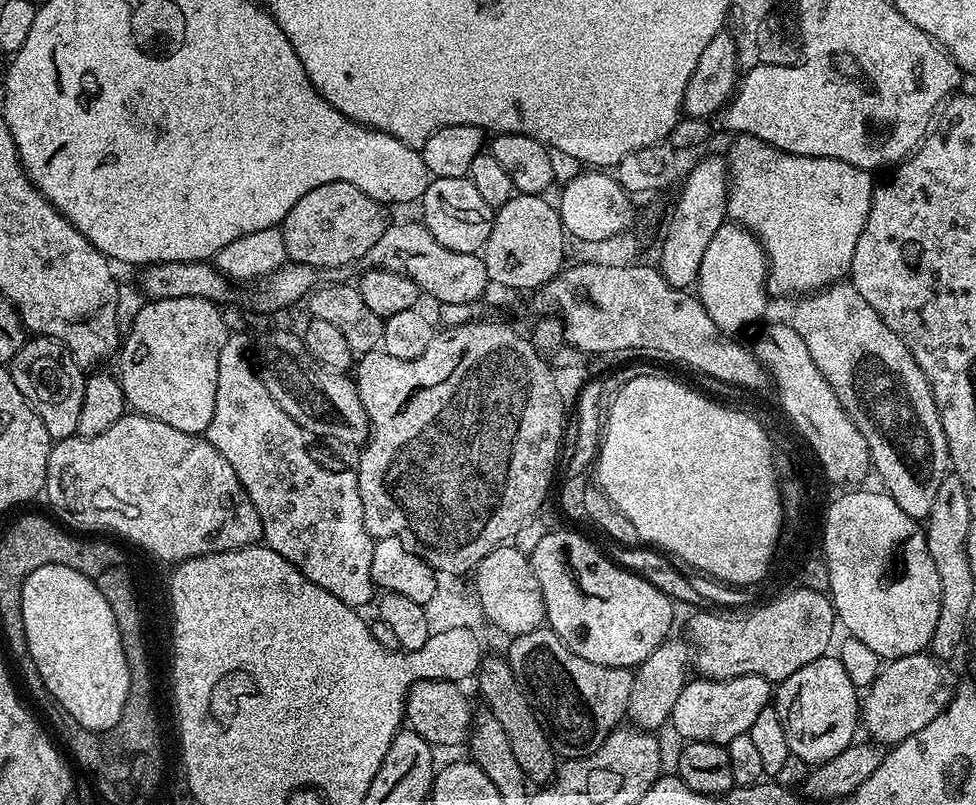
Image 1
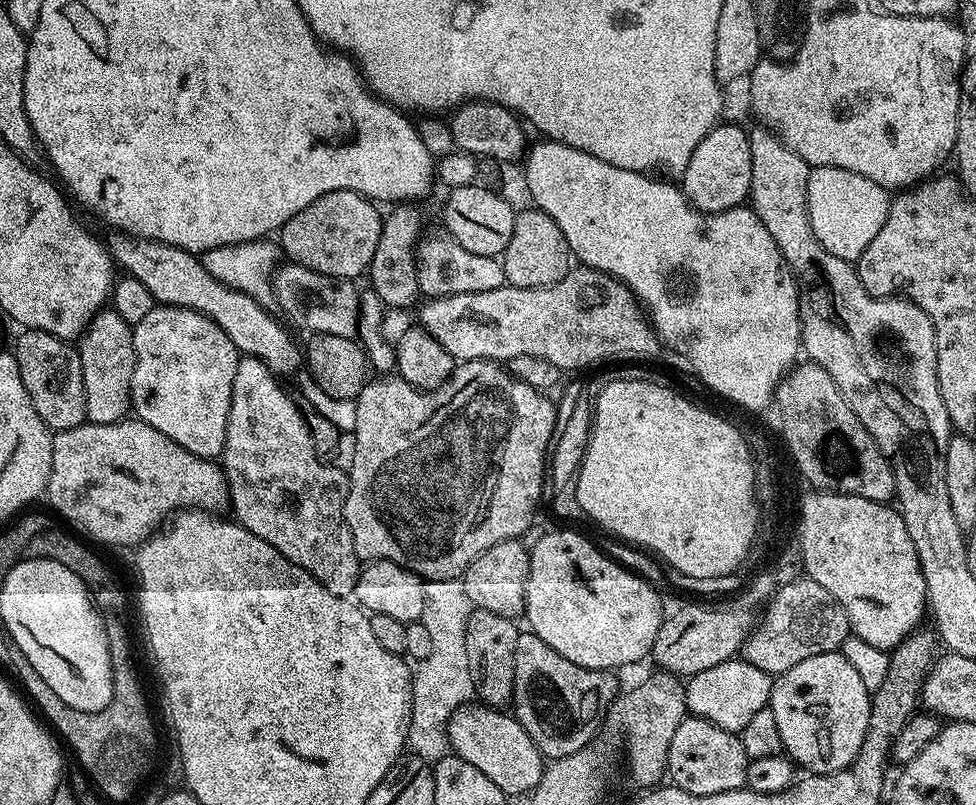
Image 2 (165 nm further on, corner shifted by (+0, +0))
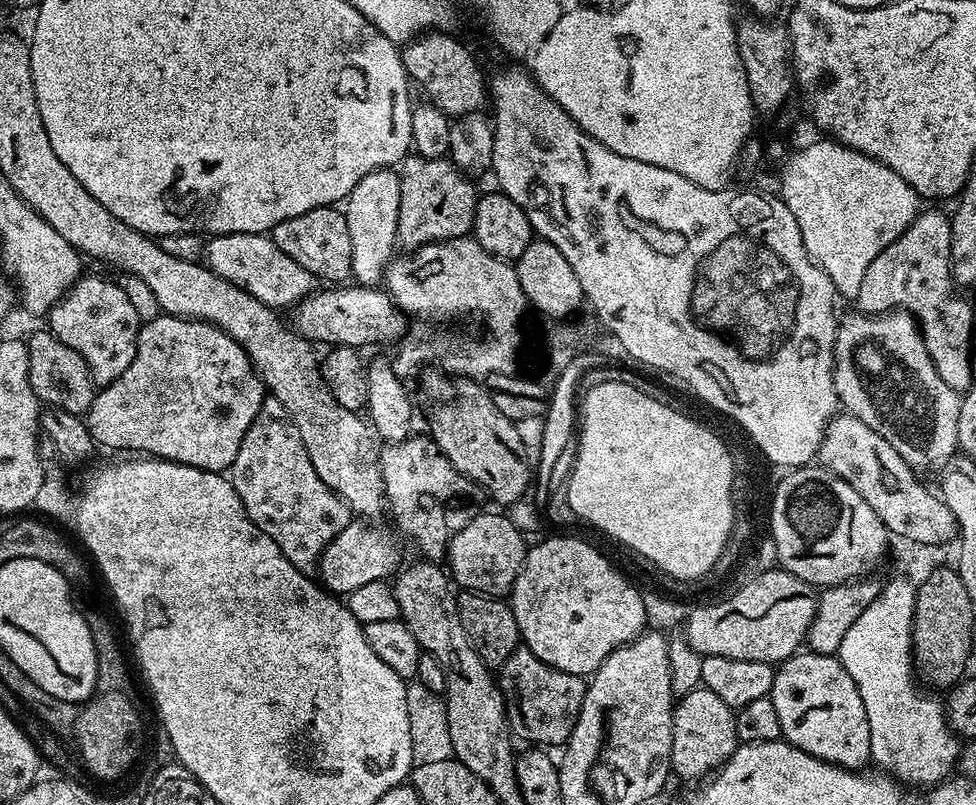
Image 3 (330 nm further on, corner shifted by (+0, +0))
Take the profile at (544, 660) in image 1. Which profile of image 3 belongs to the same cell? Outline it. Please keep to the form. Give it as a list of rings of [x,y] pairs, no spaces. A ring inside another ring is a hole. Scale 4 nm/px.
[[[516,648],[498,669],[508,727],[532,746],[563,745],[570,738],[588,689],[585,677],[566,674],[538,658],[530,649]]]

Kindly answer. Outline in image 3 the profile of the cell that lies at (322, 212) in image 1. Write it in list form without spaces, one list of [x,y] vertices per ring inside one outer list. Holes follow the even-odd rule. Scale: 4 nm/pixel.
[[[339,207],[315,208],[298,214],[298,218],[286,218],[286,222],[278,222],[278,226],[272,228],[270,235],[285,254],[290,254],[298,266],[306,266],[317,281],[344,282],[351,277],[350,230]]]

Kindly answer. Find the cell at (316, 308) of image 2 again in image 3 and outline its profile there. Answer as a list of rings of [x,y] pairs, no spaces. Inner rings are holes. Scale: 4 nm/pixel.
[[[262,232],[250,234],[222,234],[211,237],[207,241],[208,260],[207,267],[214,274],[226,278],[226,282],[234,282],[234,286],[245,288],[258,302],[277,310],[291,309],[293,306],[305,300],[317,287],[316,277],[306,270],[306,266],[298,266],[294,258],[272,241],[271,235]]]

